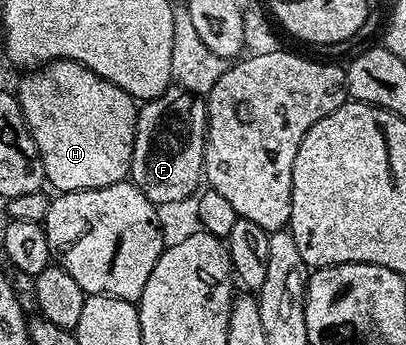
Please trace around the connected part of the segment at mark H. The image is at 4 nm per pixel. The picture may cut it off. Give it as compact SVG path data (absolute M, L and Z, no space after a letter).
M65 59L45 62L41 67L31 68L23 77L26 78L16 88L16 96L38 148L49 188L58 193L75 193L108 187L129 178L139 111L135 98L86 65Z

